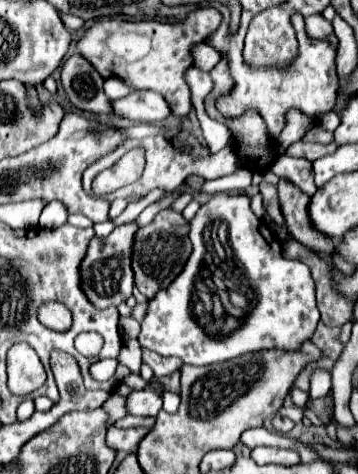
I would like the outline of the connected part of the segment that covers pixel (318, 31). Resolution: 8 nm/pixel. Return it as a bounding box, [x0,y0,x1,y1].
[305,16,337,46]

